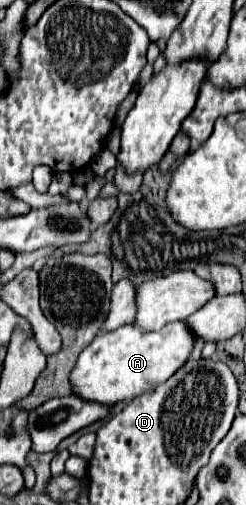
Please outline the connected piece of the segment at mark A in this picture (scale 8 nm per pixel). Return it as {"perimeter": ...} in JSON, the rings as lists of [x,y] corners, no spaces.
{"perimeter":[[[187,321],[169,323],[161,331],[139,331],[135,323],[129,323],[115,331],[99,333],[77,359],[71,373],[73,393],[83,399],[115,405],[123,399],[133,399],[145,391],[153,391],[155,385],[165,383],[189,361],[195,343],[195,333],[187,327]]]}

